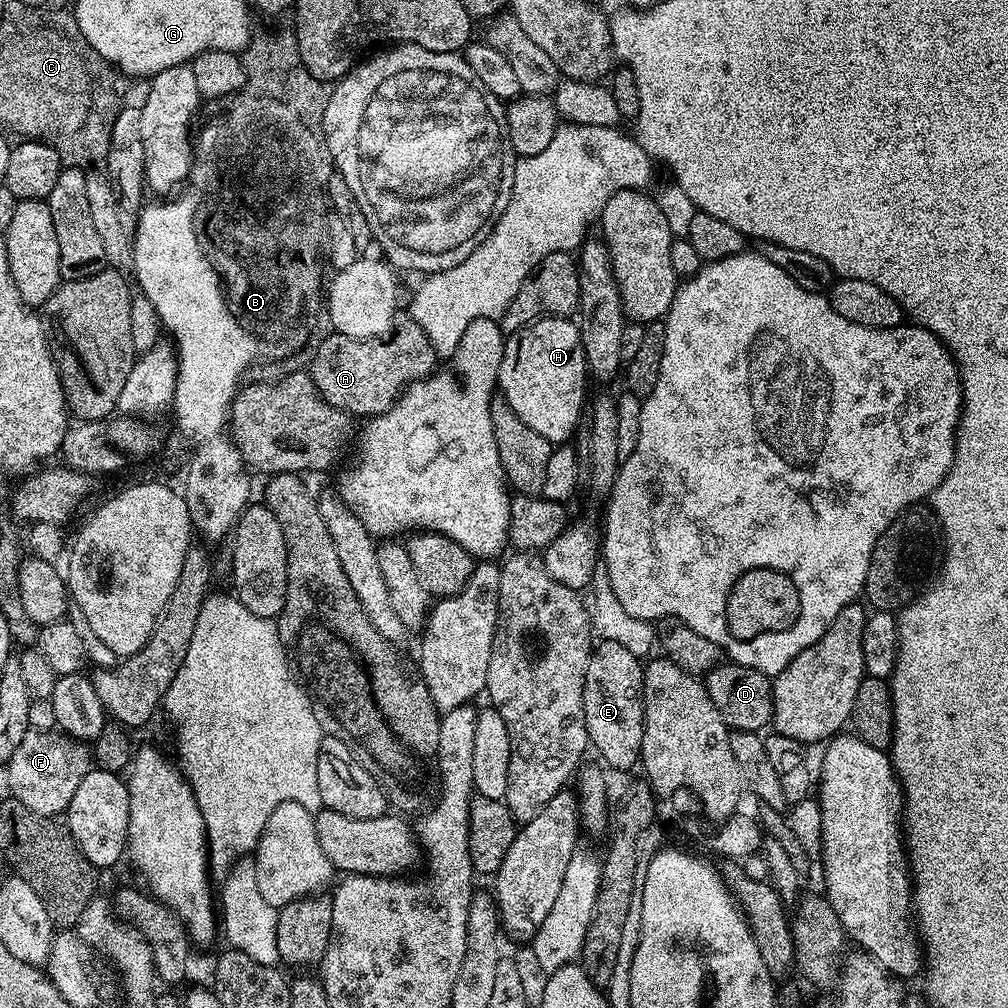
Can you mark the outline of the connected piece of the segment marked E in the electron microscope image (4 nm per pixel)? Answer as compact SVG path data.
M600 640L592 649L592 657L586 666L586 682L584 683L584 721L588 731L589 745L605 760L609 769L617 768L624 772L627 768L637 767L642 746L642 730L644 729L644 664L641 657L630 654L623 646L613 640Z

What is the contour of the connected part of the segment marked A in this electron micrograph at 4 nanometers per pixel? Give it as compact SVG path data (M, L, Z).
M397 311L391 328L379 338L355 340L349 336L329 334L318 346L310 365L310 375L320 397L330 406L348 413L349 417L364 416L371 418L381 416L400 397L401 392L416 380L424 380L437 371L438 357L430 338L426 338L426 330L414 322L411 311Z

